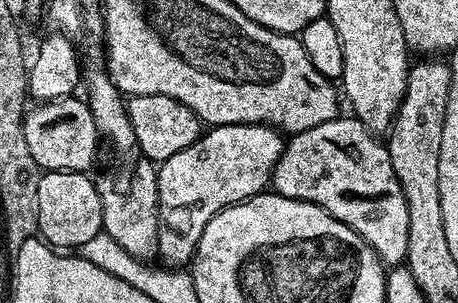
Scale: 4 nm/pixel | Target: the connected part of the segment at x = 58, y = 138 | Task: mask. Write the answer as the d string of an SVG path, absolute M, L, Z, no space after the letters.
M73 95L58 100L47 100L39 103L36 108L25 113L22 125L24 126L24 142L28 142L28 151L32 158L36 158L39 169L47 172L84 172L89 173L94 159L98 156L100 137L98 127L90 113L90 106L85 99L76 100Z

